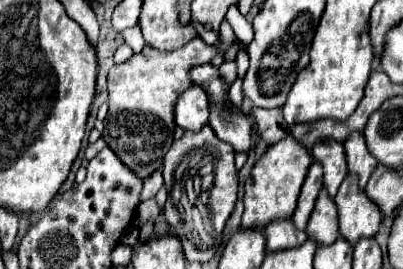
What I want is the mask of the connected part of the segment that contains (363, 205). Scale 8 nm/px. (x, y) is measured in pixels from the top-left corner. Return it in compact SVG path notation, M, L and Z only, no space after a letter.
M347 175L335 195L335 203L339 209L339 231L351 245L361 237L373 237L377 233L383 219L381 209L359 189L357 175Z

